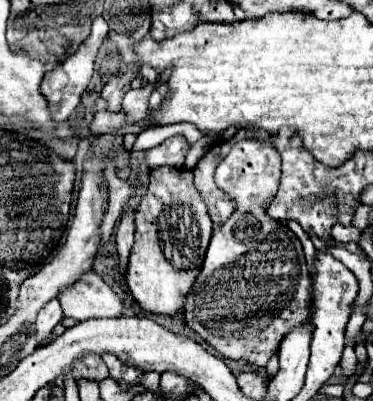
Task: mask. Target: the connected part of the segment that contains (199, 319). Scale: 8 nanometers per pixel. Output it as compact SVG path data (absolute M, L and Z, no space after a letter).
M255 139L237 141L229 155L215 169L215 183L225 191L235 203L233 215L219 227L215 227L209 249L205 253L203 269L195 281L195 289L187 295L185 301L185 323L205 339L215 351L229 359L243 359L265 367L273 351L279 347L283 335L307 319L311 281L305 265L305 255L299 239L291 229L267 217L265 209L277 193L281 175L281 159L273 145L259 143Z

